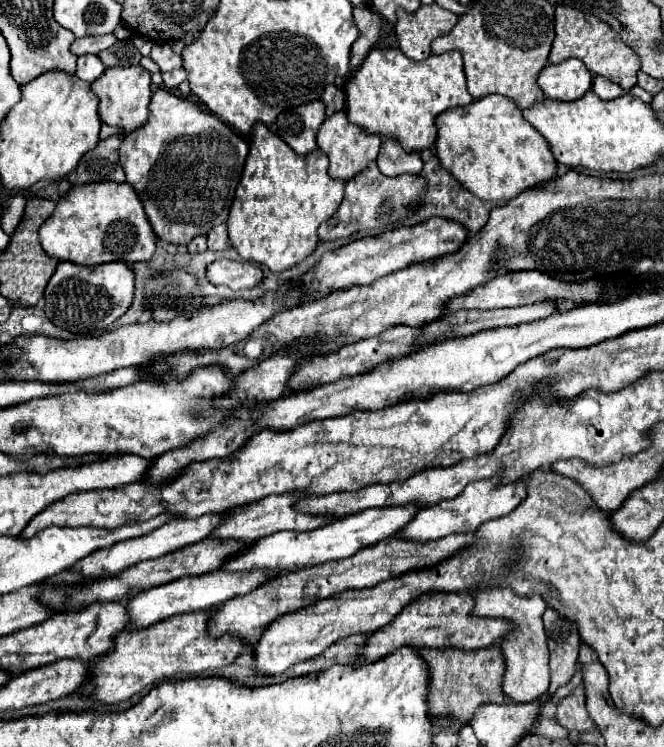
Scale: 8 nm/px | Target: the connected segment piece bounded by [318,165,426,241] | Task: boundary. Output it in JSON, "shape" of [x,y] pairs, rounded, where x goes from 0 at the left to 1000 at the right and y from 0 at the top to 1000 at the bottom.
{"shape":[[[566,221],[542,229],[521,245],[518,266],[509,282],[479,304],[479,315],[488,323],[530,317],[530,315],[575,315],[581,304],[590,304],[596,296],[605,293],[605,280],[620,282],[633,274],[633,256],[642,253],[642,237],[636,234],[602,234],[602,237],[581,237],[572,232]]]}

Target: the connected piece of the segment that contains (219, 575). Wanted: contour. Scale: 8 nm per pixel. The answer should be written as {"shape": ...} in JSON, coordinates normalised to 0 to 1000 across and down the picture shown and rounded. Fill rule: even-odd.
{"shape":[[[319,764],[298,772],[271,772],[259,780],[229,786],[223,791],[211,791],[202,799],[196,799],[190,810],[196,821],[196,842],[217,842],[259,823],[310,818],[310,815],[328,813],[331,807],[340,807],[343,802],[355,797],[370,797],[373,791],[383,791],[386,786],[392,786],[392,780],[401,780],[404,775],[413,775],[413,772],[416,770],[392,770],[392,764],[370,764],[370,770],[343,770],[340,764]]]}

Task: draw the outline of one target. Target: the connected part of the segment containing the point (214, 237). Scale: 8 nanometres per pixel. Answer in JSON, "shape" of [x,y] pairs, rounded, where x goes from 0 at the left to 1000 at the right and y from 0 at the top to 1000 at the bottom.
{"shape":[[[328,301],[313,312],[313,333],[319,336],[334,336],[343,328],[343,309],[340,301]]]}

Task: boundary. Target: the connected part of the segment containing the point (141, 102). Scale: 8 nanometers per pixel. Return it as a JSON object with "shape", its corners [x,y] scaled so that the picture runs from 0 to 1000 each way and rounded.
{"shape":[[[169,90],[160,92],[139,114],[139,124],[148,127],[148,154],[151,162],[160,167],[184,170],[187,175],[202,175],[205,170],[214,170],[223,159],[223,138],[226,138],[226,98],[211,90]]]}

